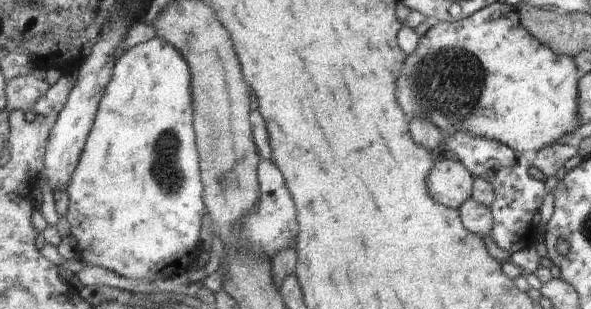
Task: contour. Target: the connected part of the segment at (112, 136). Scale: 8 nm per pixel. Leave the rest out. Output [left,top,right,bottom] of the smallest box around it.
[67,36,207,282]

